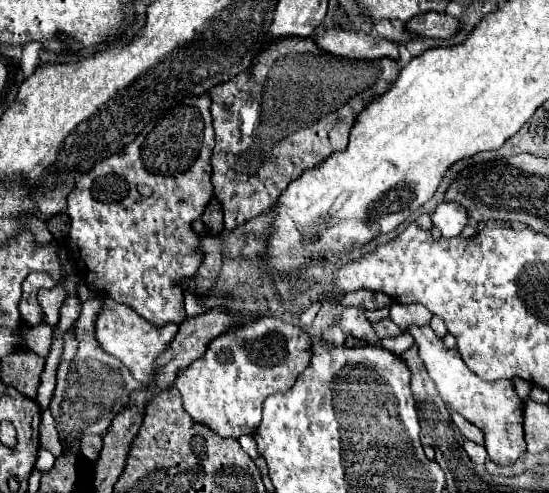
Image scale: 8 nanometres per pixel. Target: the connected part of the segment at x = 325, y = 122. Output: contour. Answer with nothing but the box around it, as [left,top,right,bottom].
[209,38,397,230]

